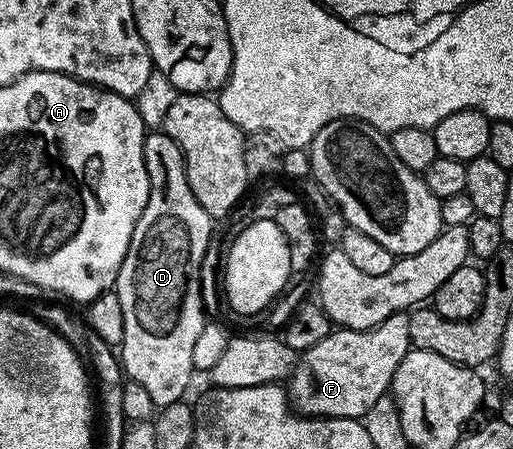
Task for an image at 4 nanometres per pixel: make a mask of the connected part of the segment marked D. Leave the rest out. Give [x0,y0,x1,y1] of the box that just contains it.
[115,129,215,408]

